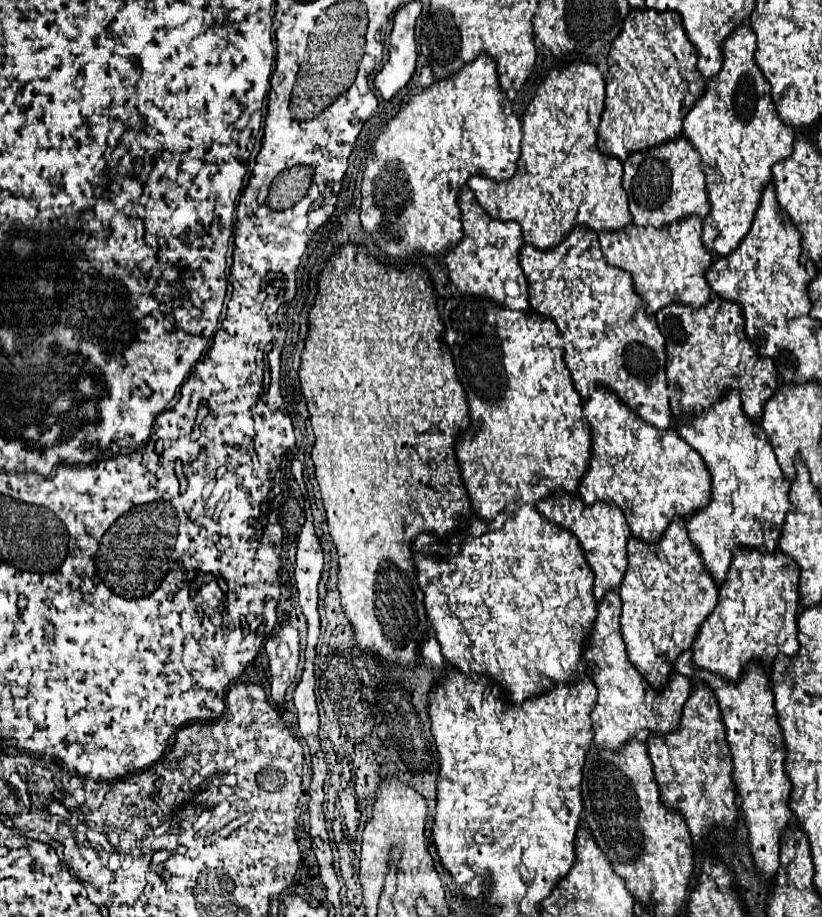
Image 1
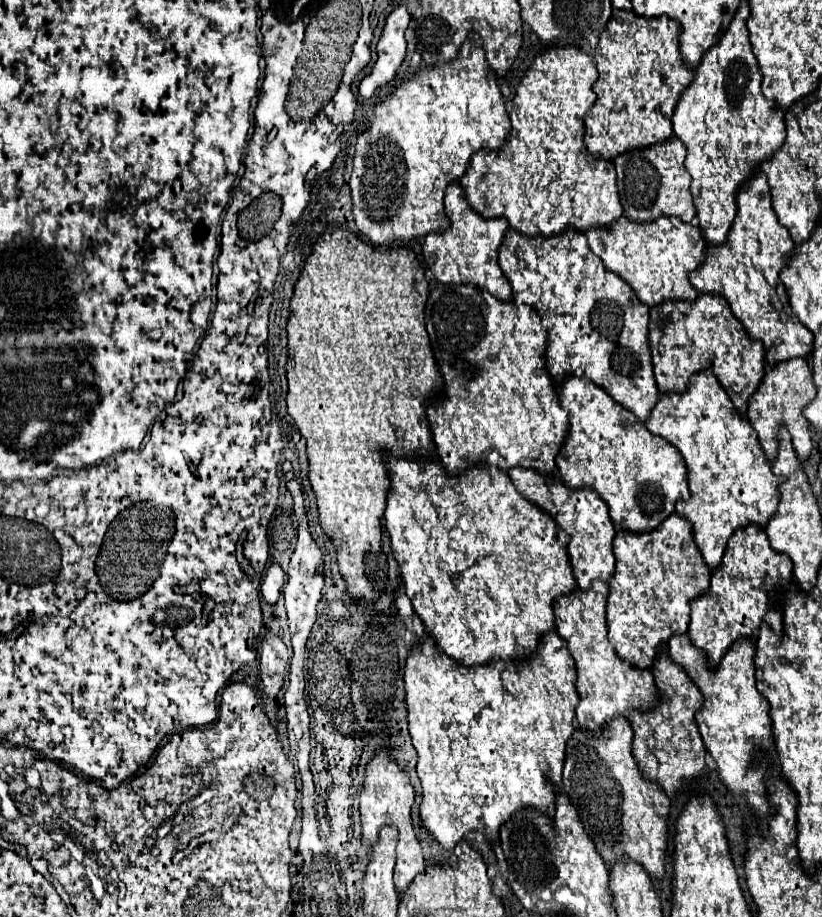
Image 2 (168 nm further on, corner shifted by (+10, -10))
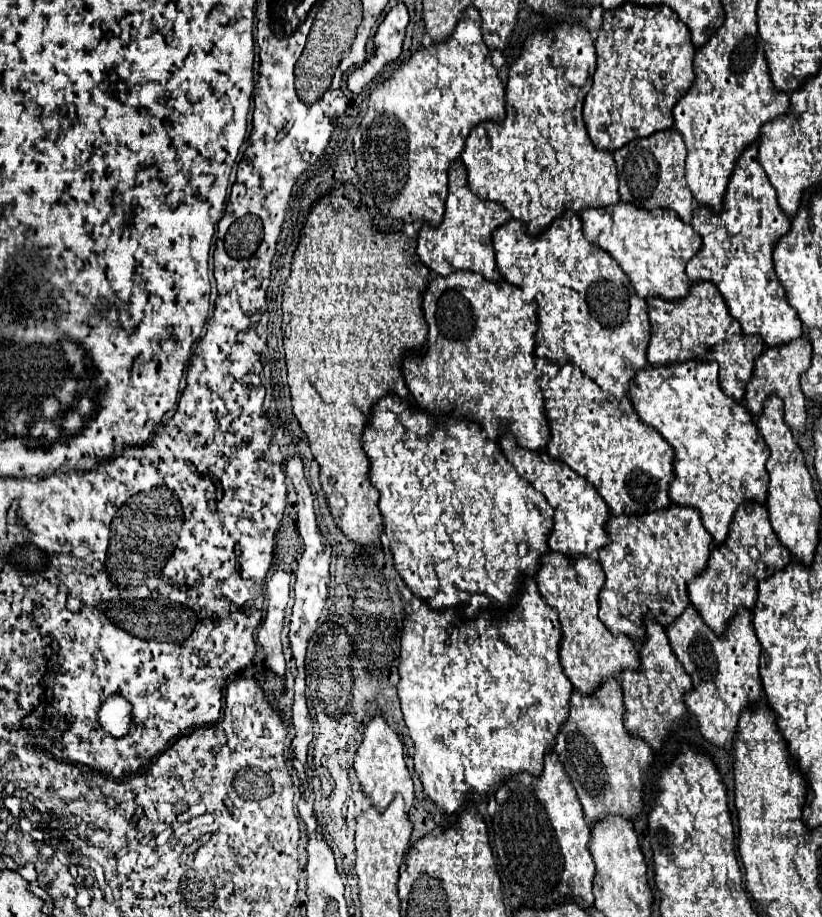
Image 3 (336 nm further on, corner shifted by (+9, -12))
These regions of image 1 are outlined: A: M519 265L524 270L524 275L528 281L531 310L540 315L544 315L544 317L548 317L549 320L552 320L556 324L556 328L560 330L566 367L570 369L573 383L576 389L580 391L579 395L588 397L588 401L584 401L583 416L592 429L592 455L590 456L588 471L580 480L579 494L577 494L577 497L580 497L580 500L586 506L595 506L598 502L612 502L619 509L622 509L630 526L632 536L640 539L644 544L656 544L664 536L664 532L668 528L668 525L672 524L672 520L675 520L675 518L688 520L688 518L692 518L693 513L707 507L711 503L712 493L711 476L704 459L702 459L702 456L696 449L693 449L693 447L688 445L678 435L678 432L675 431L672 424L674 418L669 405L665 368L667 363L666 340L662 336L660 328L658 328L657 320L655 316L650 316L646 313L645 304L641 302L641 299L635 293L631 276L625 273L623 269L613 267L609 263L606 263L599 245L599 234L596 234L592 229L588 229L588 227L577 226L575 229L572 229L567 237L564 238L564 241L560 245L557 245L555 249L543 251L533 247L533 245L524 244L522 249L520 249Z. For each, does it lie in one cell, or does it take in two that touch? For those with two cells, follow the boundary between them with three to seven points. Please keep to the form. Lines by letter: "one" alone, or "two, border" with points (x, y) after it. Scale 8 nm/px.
A: two, border (588, 397), (596, 387), (607, 388), (645, 422), (660, 430), (673, 427)

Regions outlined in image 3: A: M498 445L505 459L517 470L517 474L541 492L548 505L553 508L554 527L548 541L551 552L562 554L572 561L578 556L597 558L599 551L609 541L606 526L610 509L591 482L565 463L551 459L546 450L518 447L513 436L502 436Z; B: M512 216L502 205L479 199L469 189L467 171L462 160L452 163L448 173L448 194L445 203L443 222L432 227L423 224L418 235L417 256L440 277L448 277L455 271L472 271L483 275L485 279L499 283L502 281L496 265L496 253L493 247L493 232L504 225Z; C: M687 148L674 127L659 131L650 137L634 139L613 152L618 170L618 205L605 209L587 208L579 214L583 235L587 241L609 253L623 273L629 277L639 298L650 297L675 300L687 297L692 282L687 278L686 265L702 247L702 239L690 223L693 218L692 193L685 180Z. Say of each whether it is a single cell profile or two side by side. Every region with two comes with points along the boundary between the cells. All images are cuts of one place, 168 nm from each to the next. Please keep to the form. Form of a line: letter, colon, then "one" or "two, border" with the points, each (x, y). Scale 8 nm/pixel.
A: one
B: one
C: two, border (620, 202), (628, 202), (645, 210), (670, 208), (684, 222), (689, 224)

